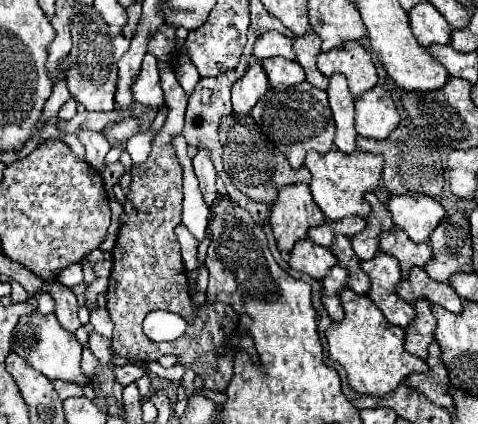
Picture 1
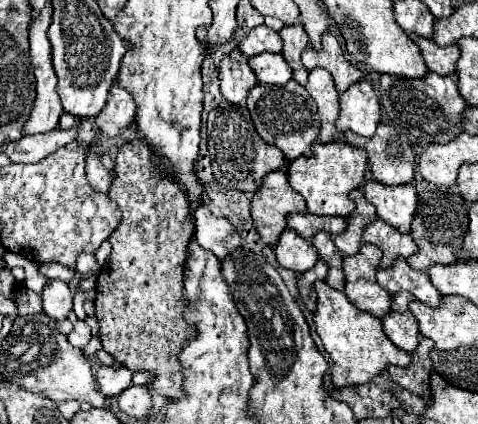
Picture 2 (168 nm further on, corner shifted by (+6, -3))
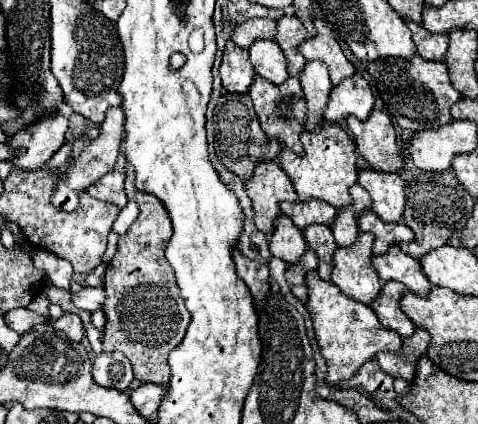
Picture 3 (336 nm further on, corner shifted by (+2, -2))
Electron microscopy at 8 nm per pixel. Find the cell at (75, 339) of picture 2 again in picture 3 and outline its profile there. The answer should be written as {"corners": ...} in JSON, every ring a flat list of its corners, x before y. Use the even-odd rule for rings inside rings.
{"corners":[[63,313,63,315,53,323,53,327,59,329,59,331,63,331,63,333,65,333,69,339,73,339,73,341,81,341,81,337,85,335,83,325,81,325,81,319,79,319,79,315,75,315,75,313]]}

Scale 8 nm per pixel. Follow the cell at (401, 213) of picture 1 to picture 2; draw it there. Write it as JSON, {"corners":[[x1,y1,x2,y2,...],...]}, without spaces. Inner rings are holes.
{"corners":[[371,180,363,186,363,192,365,198,375,206,381,220,395,226,401,234,409,234,409,226,413,222,413,214,419,202,419,196,411,184,385,186]]}

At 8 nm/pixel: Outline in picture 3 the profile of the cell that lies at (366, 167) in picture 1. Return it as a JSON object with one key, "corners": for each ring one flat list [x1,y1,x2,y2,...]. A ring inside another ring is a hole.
{"corners":[[323,121,321,125,317,125,317,129,303,131,301,143,303,143,303,155,295,155,287,147,281,149,279,153,279,163,289,175,297,191,297,197,301,201,307,201,311,197,323,199,331,203,335,209,347,207,351,203,349,187,357,181,357,155,351,137,339,125]]}

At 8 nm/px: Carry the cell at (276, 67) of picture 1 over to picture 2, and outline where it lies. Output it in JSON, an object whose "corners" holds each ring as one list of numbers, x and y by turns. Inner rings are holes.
{"corners":[[267,52,267,54,253,56,253,58,249,58,249,66,253,68,253,72,261,84,283,86,285,82,289,82,293,78,289,64,285,62,285,58,281,54]]}

